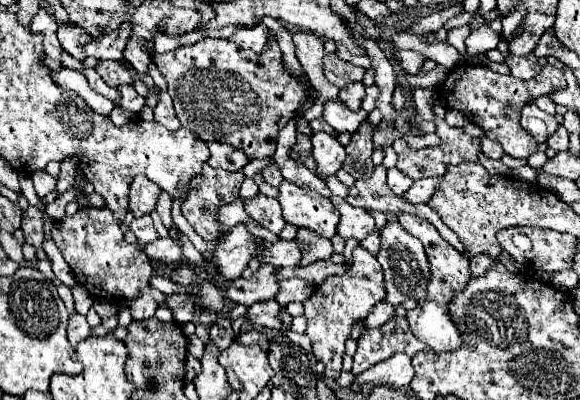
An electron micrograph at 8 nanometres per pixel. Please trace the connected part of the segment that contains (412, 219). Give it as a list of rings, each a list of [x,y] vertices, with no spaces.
[[[404,212],[398,214],[398,222],[402,224],[404,230],[408,230],[412,236],[416,236],[424,244],[426,254],[428,254],[428,260],[430,260],[430,268],[432,268],[432,278],[428,282],[428,298],[422,300],[422,302],[418,302],[418,306],[406,314],[406,318],[410,322],[410,330],[412,330],[412,334],[418,340],[422,340],[424,344],[428,344],[434,352],[456,350],[462,344],[462,336],[460,336],[458,328],[454,326],[454,322],[452,322],[452,318],[448,314],[448,302],[452,300],[454,292],[462,290],[464,284],[470,280],[470,268],[468,268],[470,264],[468,264],[468,258],[464,254],[456,252],[438,234],[438,230],[430,222],[422,220],[422,218],[414,216],[414,214],[404,214]]]

